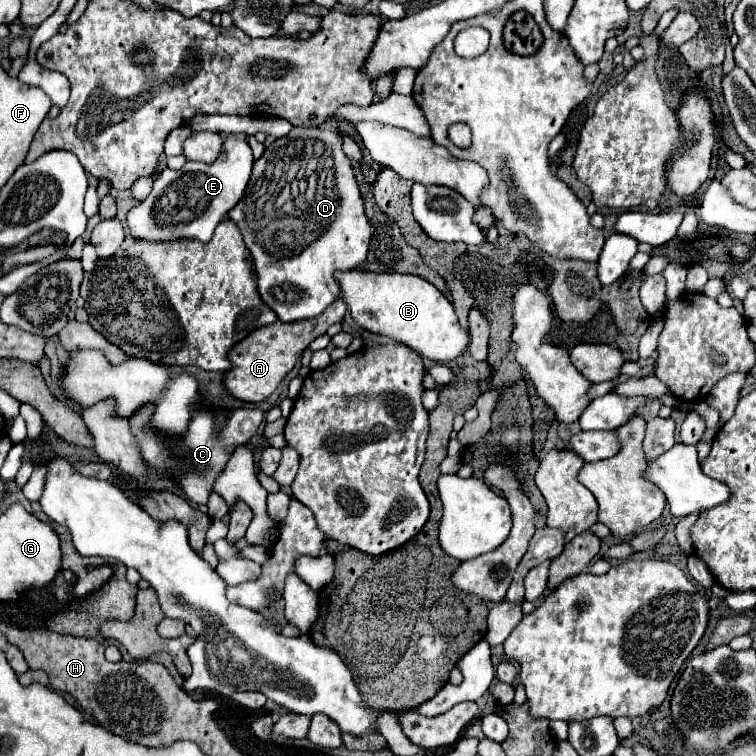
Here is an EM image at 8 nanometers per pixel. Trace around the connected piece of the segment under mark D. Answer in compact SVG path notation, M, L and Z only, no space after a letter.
M293 127L289 135L267 145L265 153L253 165L251 181L241 203L227 213L227 219L231 219L243 233L257 275L259 297L281 321L311 319L325 311L325 307L339 297L333 273L361 267L371 241L371 225L365 217L363 197L351 159L343 153L343 133L337 129Z

